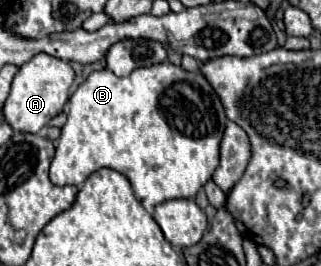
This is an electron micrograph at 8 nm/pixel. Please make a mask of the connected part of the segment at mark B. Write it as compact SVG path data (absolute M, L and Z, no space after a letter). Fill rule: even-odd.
M169 61L135 69L127 77L117 77L109 69L101 69L87 77L87 81L71 95L67 105L67 123L61 129L49 171L49 179L55 185L81 187L93 171L109 167L131 181L135 197L149 213L153 213L159 203L171 199L193 199L217 169L227 115L221 99L201 73L185 71L181 65Z

